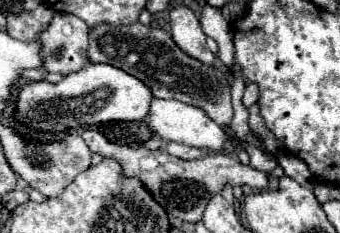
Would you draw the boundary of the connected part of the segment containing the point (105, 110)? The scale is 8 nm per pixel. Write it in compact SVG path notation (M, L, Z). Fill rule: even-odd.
M89 64L79 72L65 76L61 82L25 84L17 98L17 120L33 130L65 132L75 126L93 126L101 122L133 122L149 114L153 100L151 90L135 76L107 64Z

